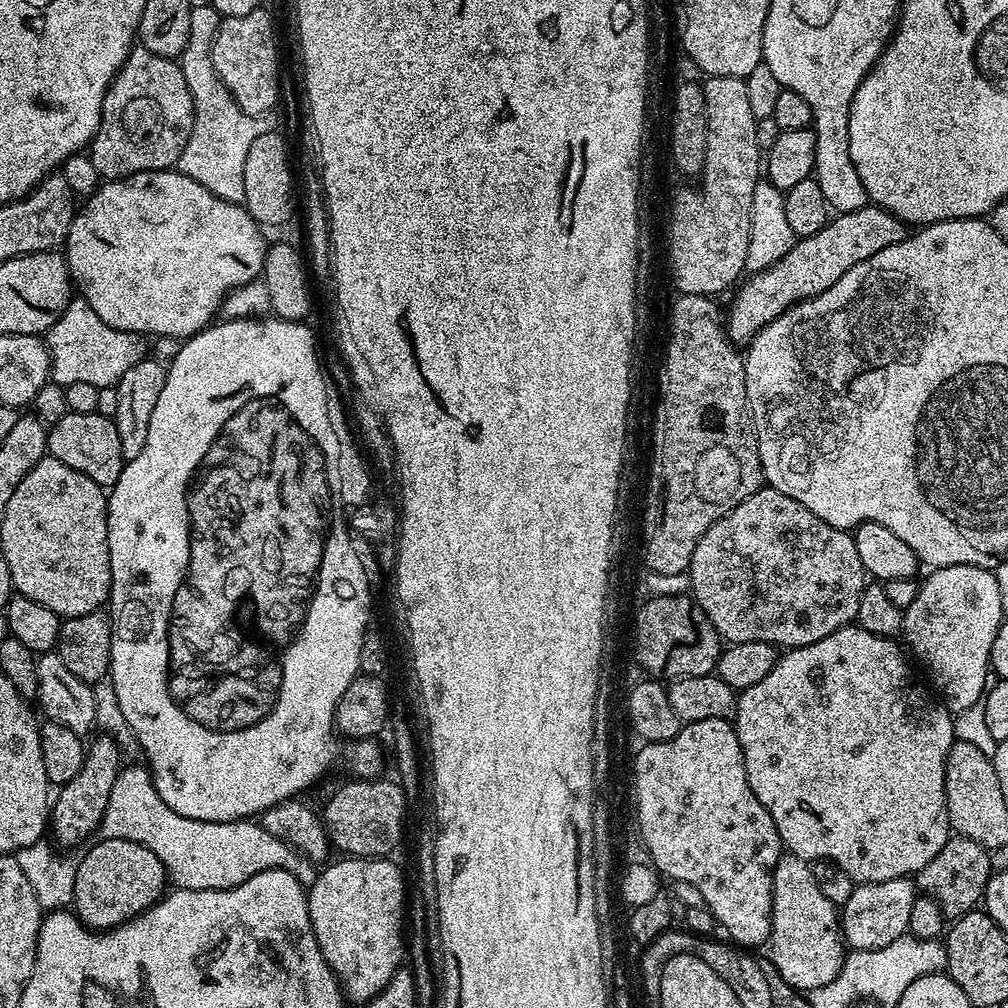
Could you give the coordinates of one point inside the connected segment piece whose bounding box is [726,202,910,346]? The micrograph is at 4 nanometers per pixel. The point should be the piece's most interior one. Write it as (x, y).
(815, 262)

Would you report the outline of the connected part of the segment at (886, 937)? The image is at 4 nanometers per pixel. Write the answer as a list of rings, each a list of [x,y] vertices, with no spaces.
[[[894,878],[890,882],[877,884],[856,884],[840,912],[840,931],[844,933],[845,945],[858,952],[890,946],[890,942],[909,931],[910,912],[917,897],[918,889],[908,878]]]

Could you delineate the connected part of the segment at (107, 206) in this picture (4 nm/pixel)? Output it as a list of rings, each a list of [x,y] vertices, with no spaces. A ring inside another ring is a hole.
[[[165,170],[162,172],[139,172],[121,180],[110,180],[101,183],[100,187],[79,205],[75,218],[68,231],[68,239],[63,245],[62,252],[68,262],[68,272],[72,275],[72,283],[78,289],[79,295],[106,322],[106,326],[114,326],[118,330],[138,332],[148,338],[171,336],[180,342],[189,336],[196,335],[203,328],[209,327],[217,319],[220,304],[238,286],[249,284],[257,279],[264,270],[264,254],[266,239],[262,233],[261,225],[256,223],[248,209],[243,204],[231,204],[206,190],[202,182],[194,182],[186,174],[178,170]]]

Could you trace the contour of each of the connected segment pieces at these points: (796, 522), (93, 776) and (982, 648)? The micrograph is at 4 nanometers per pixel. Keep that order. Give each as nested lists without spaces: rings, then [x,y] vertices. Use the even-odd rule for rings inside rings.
[[[767,486],[738,502],[734,510],[718,518],[698,538],[687,574],[692,583],[692,599],[702,606],[721,641],[729,645],[766,642],[780,650],[810,646],[840,628],[849,627],[858,614],[858,602],[866,583],[856,537],[851,531],[822,522],[802,502],[794,502],[794,498]]]
[[[105,734],[97,737],[85,749],[82,769],[78,772],[78,777],[59,787],[57,791],[59,794],[57,798],[55,795],[50,808],[50,832],[53,832],[55,838],[62,844],[60,846],[64,848],[80,843],[99,829],[114,782],[117,781],[124,764],[120,754],[122,748],[116,739]]]
[[[963,564],[937,568],[928,575],[917,587],[914,602],[905,608],[902,638],[912,650],[911,655],[928,670],[945,708],[955,714],[979,703],[987,689],[994,635],[1004,622],[1001,591],[995,573],[988,568]]]

